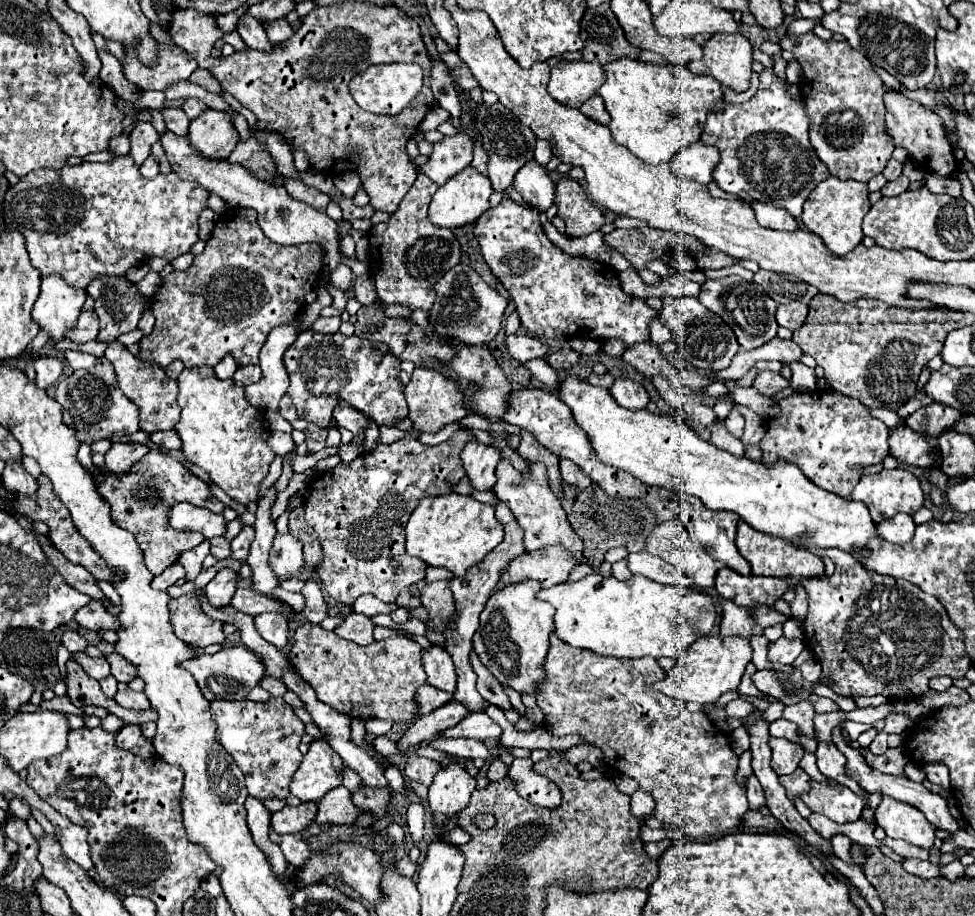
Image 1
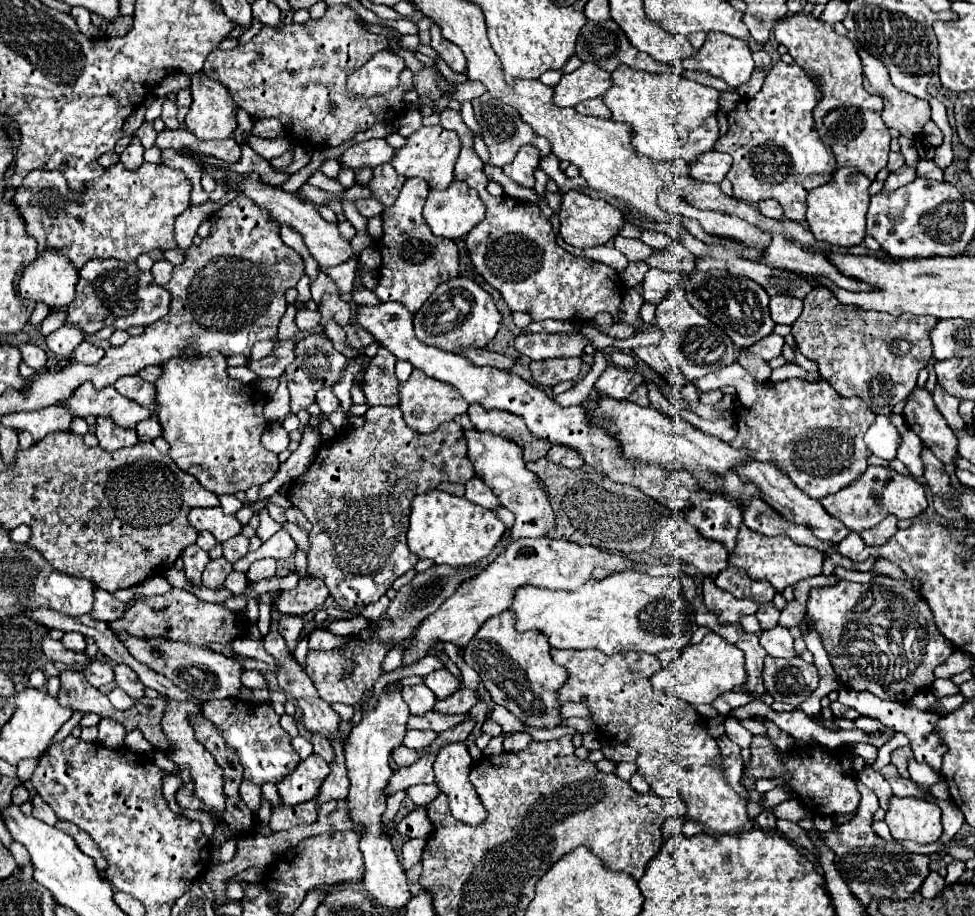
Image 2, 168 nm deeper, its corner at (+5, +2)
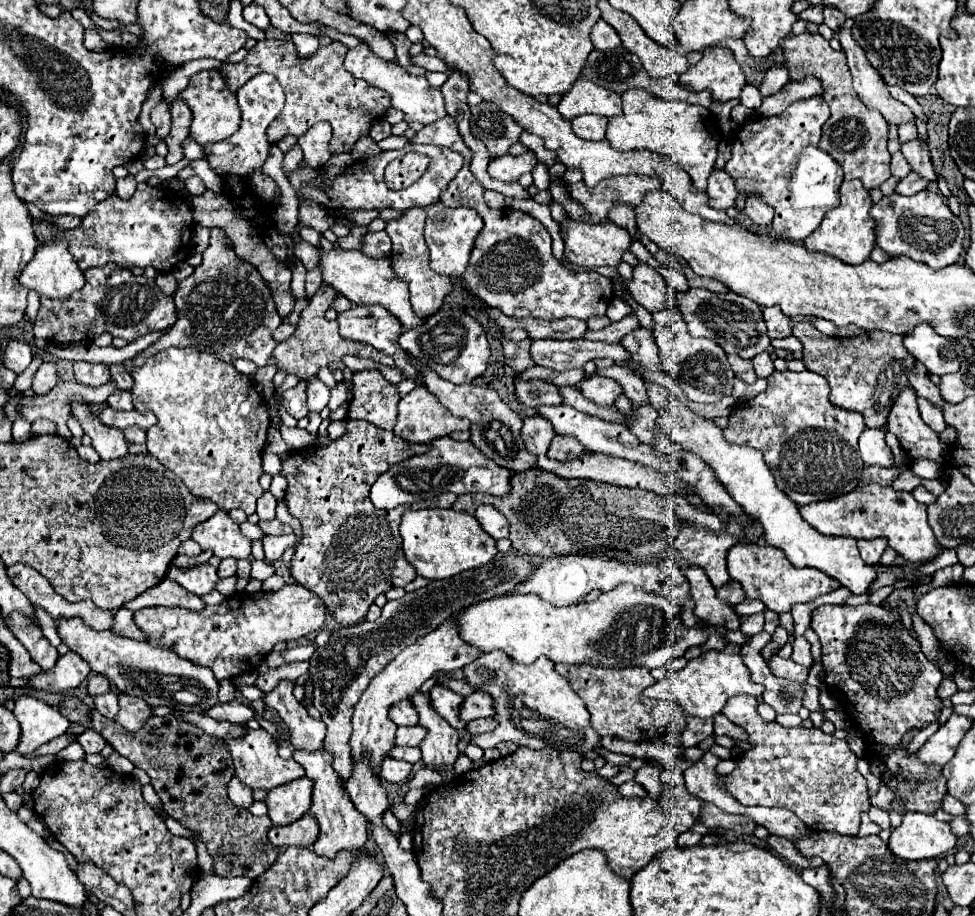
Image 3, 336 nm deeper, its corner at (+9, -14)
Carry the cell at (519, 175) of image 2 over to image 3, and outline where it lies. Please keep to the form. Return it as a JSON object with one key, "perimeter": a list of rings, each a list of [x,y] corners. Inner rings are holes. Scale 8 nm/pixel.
{"perimeter":[[[526,152],[522,156],[502,156],[488,164],[488,174],[502,182],[518,182],[518,178],[526,172],[532,172],[536,166],[536,154]]]}

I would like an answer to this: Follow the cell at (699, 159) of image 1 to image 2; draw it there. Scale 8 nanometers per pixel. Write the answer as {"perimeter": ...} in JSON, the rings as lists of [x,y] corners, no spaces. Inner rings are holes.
{"perimeter":[[[710,152],[700,156],[698,162],[690,164],[690,176],[700,182],[720,184],[732,166],[732,156],[724,152]]]}

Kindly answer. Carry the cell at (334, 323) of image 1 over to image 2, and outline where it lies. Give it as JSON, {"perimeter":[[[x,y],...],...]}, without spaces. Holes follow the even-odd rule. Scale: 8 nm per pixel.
{"perimeter":[[[302,310],[302,312],[296,314],[294,324],[296,324],[300,330],[310,330],[310,328],[314,328],[314,326],[318,324],[318,320],[320,320],[320,314],[318,314],[318,312]]]}

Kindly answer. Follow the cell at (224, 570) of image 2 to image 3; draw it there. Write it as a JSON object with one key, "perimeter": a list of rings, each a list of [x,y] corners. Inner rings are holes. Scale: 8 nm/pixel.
{"perimeter":[[[202,564],[202,566],[194,566],[190,570],[180,570],[176,566],[170,566],[168,578],[176,580],[182,588],[186,588],[188,592],[196,594],[196,596],[206,596],[214,590],[214,586],[218,584],[218,572],[216,568],[212,568],[210,564]]]}

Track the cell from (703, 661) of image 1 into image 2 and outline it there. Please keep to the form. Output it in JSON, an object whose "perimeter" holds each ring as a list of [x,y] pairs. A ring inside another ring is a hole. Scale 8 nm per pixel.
{"perimeter":[[[710,632],[700,644],[690,644],[672,664],[656,672],[652,676],[652,686],[656,690],[666,690],[674,694],[688,704],[712,704],[720,694],[742,686],[746,680],[748,674],[744,668],[744,652],[718,634]]]}

